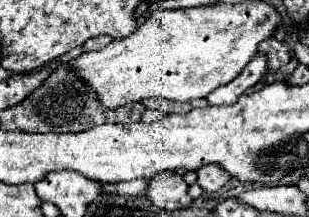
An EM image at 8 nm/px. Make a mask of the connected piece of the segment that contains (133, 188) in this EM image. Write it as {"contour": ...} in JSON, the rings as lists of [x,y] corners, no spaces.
{"contour":[[[131,180],[131,182],[119,182],[119,184],[103,184],[103,192],[107,194],[143,194],[145,188],[149,186],[149,180]]]}

